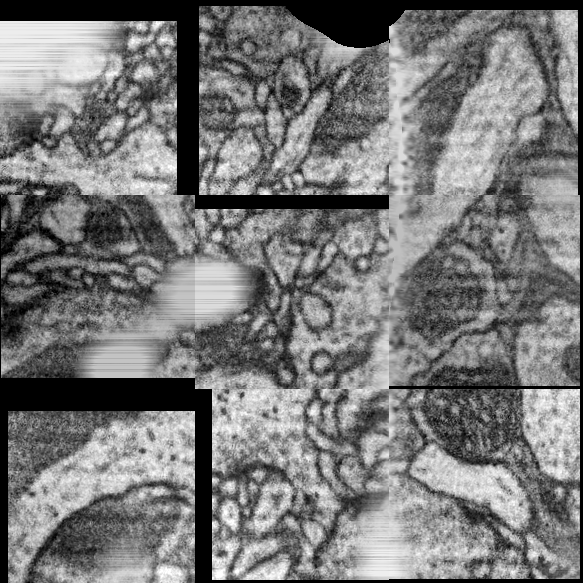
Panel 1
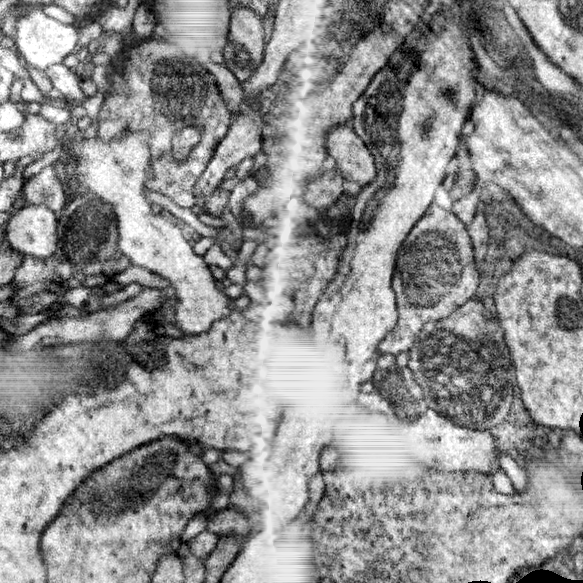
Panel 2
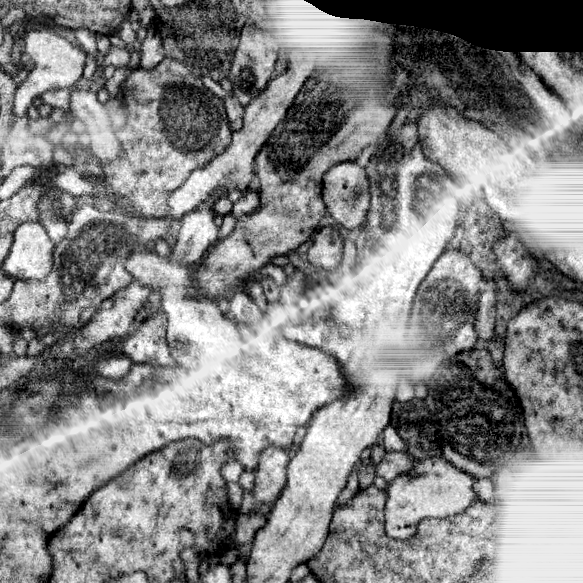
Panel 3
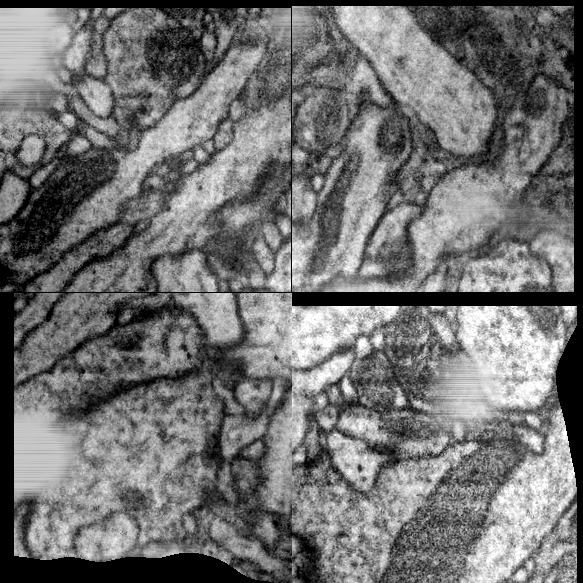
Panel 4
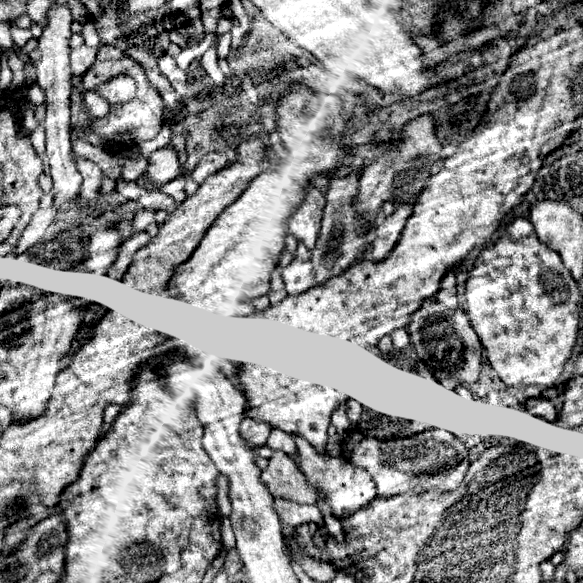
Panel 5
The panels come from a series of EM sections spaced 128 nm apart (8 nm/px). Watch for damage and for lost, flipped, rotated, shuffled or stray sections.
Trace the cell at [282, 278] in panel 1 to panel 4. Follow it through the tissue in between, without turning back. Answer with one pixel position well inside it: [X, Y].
[223, 137]

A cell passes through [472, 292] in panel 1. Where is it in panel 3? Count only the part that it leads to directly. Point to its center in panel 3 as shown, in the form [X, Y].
[443, 322]

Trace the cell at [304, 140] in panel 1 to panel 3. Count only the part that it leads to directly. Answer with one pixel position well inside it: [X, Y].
[198, 233]

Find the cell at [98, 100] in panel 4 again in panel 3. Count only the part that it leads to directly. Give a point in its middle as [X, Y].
[84, 106]

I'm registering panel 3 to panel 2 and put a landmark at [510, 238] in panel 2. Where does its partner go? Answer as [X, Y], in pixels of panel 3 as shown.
[529, 286]

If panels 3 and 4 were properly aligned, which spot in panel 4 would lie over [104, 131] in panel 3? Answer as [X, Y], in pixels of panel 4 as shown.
[85, 71]

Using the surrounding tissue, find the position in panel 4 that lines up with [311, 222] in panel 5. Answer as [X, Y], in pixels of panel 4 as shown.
[301, 222]

